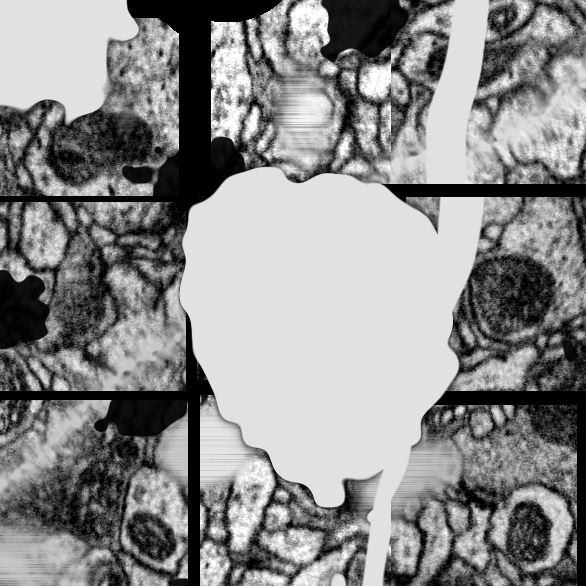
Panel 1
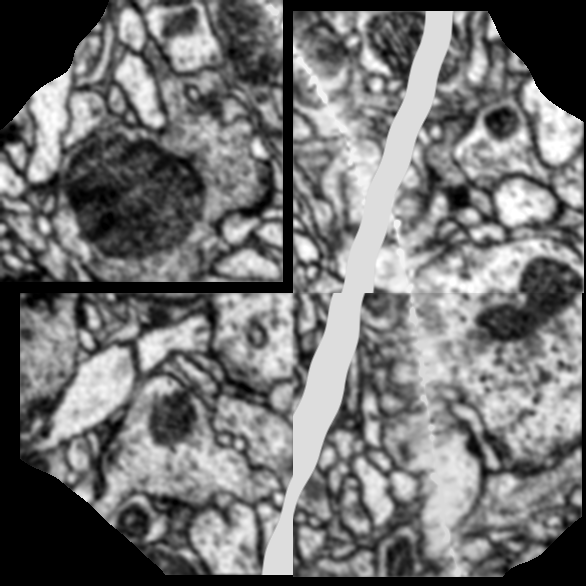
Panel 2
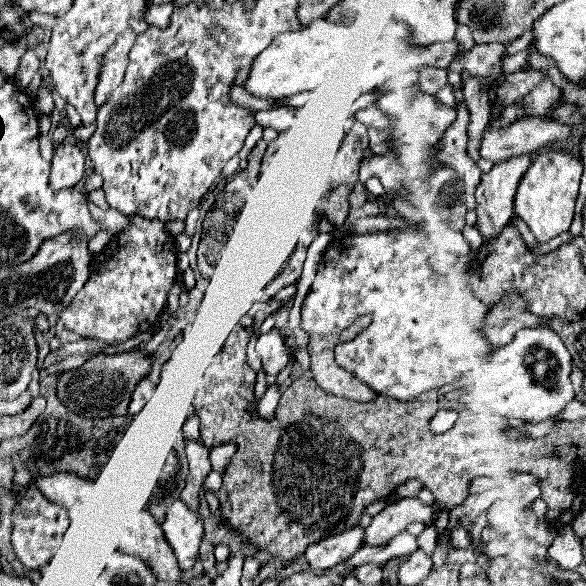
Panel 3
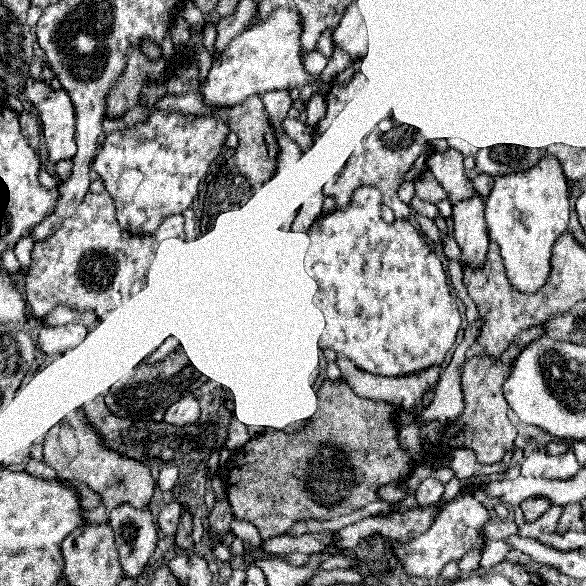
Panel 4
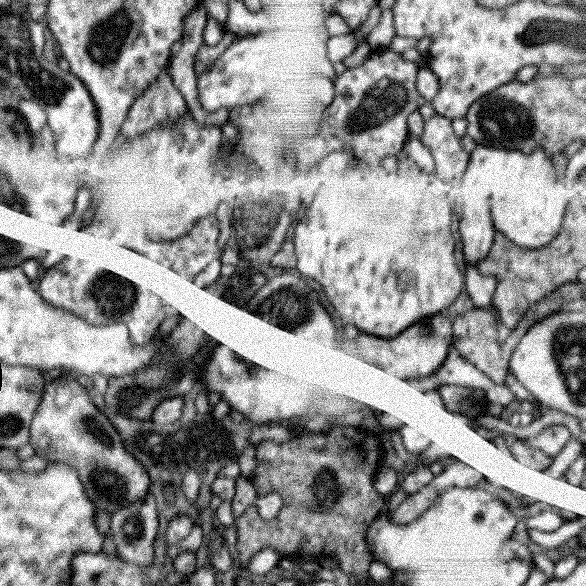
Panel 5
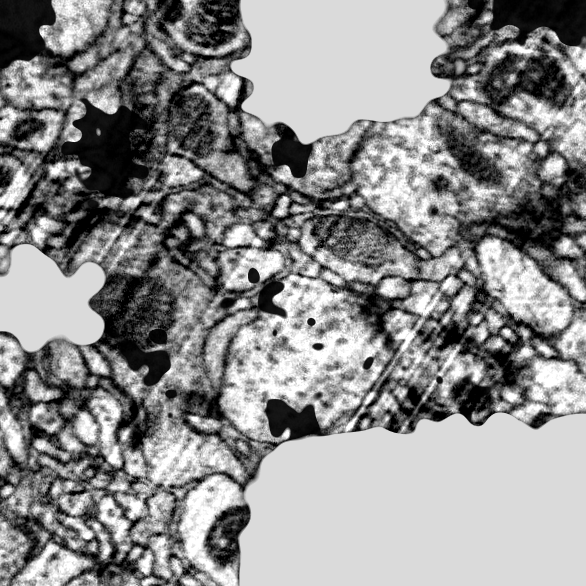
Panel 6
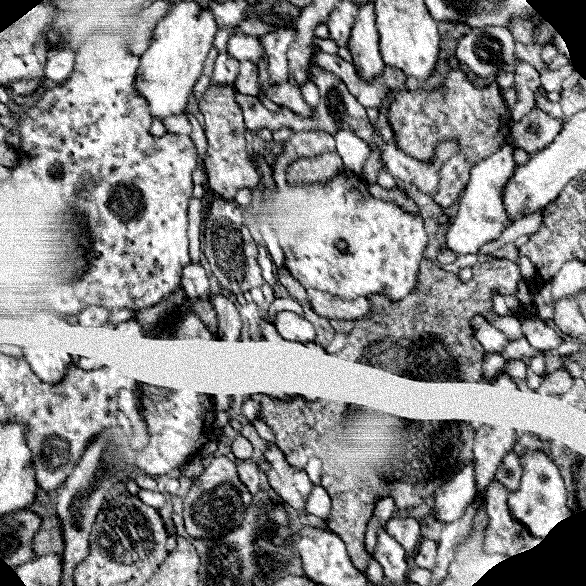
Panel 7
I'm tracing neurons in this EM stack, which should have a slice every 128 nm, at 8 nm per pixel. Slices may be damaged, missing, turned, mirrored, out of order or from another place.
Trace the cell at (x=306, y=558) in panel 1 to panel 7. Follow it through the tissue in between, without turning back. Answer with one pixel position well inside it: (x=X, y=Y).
(x=452, y=497)

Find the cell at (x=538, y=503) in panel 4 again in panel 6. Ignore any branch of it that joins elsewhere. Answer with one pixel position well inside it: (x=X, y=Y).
(x=81, y=505)

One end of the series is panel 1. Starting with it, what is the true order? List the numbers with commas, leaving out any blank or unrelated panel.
1, 2, 7, 3, 6, 4, 5

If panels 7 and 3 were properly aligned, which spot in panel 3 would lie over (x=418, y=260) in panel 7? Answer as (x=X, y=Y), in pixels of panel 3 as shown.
(x=424, y=379)

